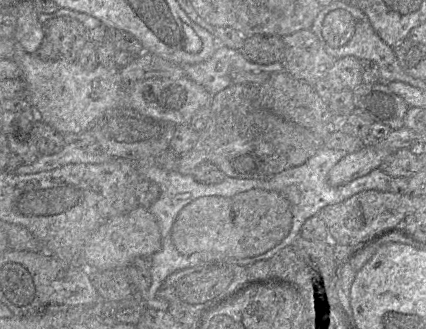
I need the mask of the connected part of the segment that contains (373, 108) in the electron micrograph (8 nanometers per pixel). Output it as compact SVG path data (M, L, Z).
M385 82L362 83L353 90L355 111L364 114L372 123L381 123L391 130L404 127L404 117L409 109L407 103L394 93Z

